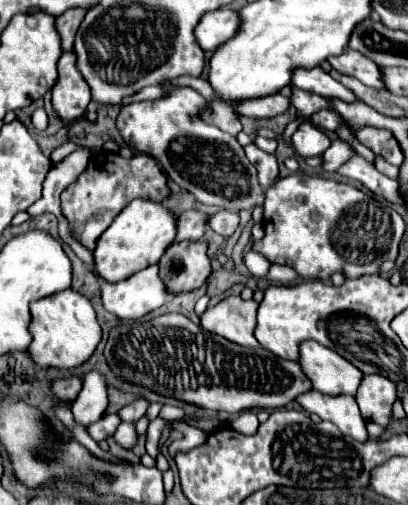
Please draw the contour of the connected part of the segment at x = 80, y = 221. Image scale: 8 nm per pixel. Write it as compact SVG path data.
M101 152L101 154L91 156L87 168L79 174L79 178L61 192L61 208L69 224L73 224L73 234L89 250L95 250L99 236L107 230L107 226L111 226L115 216L133 198L141 198L141 196L147 196L157 202L163 202L169 196L165 174L157 166L157 160L139 152L135 152L131 158Z

